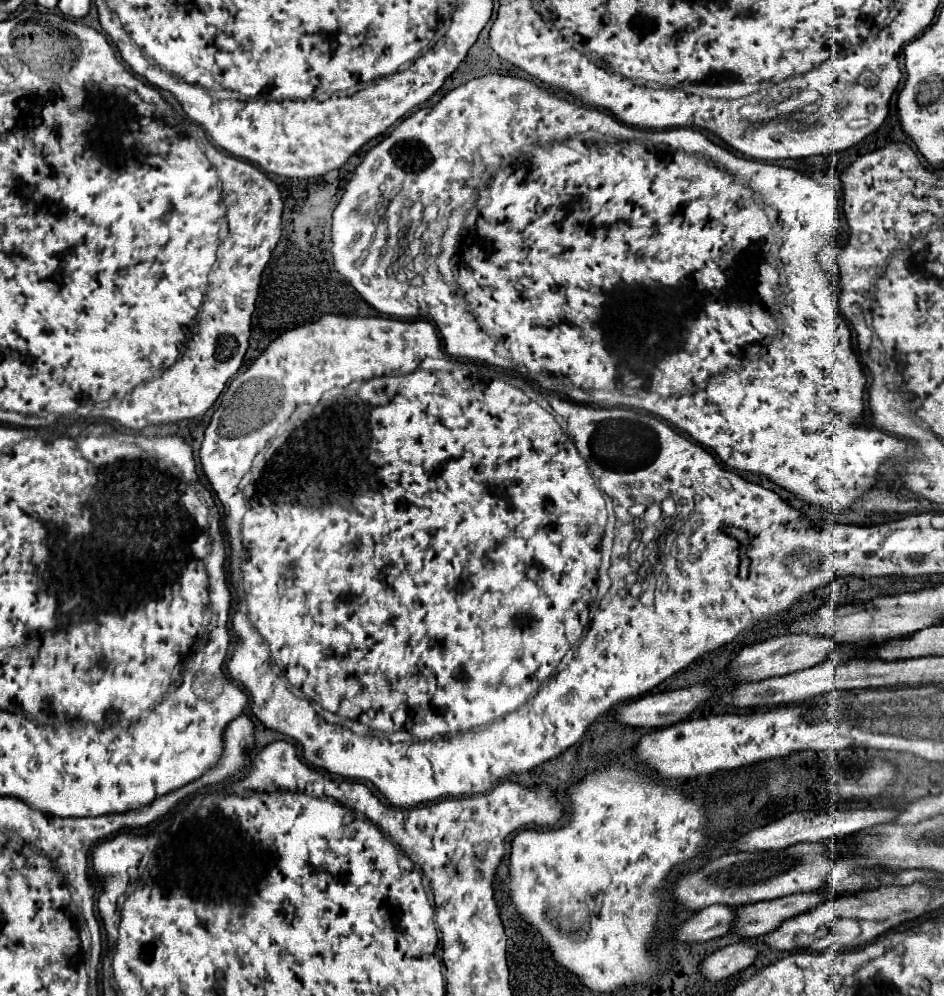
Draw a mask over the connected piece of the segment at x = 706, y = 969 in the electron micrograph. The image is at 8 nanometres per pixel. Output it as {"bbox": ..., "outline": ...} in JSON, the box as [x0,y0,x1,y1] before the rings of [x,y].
{"bbox":[700,940,758,980],"outline":[[[740,940],[734,942],[710,956],[704,958],[704,962],[700,964],[702,974],[708,980],[724,980],[744,968],[748,968],[750,964],[754,964],[754,960],[758,958],[758,948],[756,944],[752,944],[750,940]]]}

